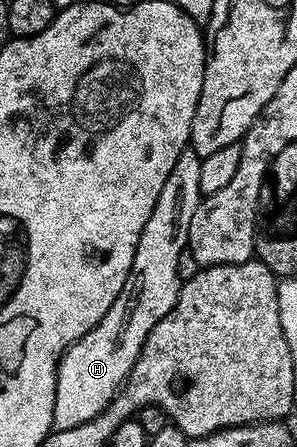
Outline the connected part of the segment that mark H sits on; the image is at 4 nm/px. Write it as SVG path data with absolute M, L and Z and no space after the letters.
M191 149L180 154L174 169L170 169L170 177L166 177L166 185L162 185L162 193L158 193L150 221L146 221L142 229L128 286L118 305L61 357L60 366L56 368L56 401L52 418L55 430L79 427L107 409L138 361L142 345L154 325L174 309L182 282L180 258L183 255L185 258L190 221L202 198L198 181L200 161L201 156Z

